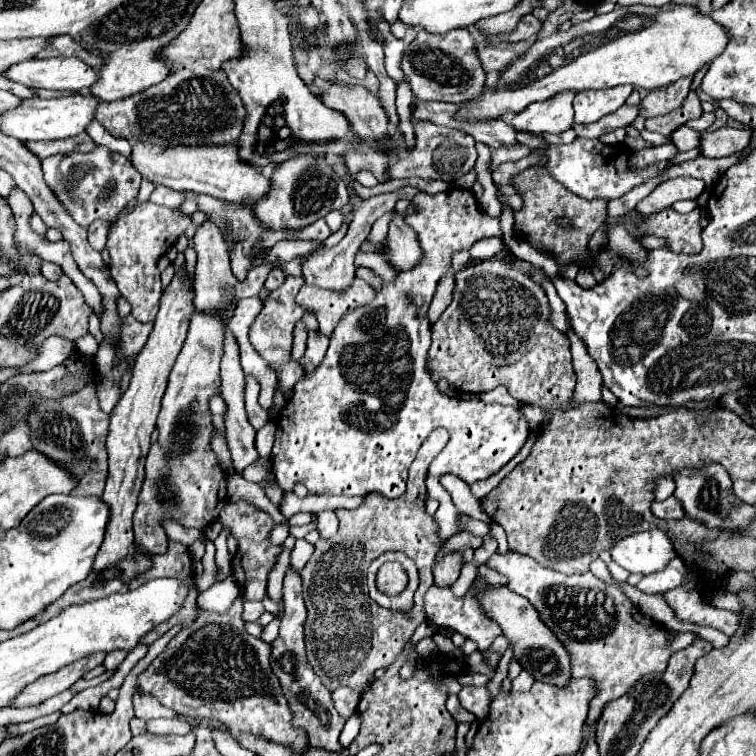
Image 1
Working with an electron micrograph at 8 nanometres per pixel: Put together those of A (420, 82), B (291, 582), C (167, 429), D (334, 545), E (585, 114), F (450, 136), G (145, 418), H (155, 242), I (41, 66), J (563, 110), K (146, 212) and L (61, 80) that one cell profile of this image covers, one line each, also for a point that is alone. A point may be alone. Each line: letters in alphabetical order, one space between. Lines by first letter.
A
B
C
D
E
F
G
H K
I L
J

